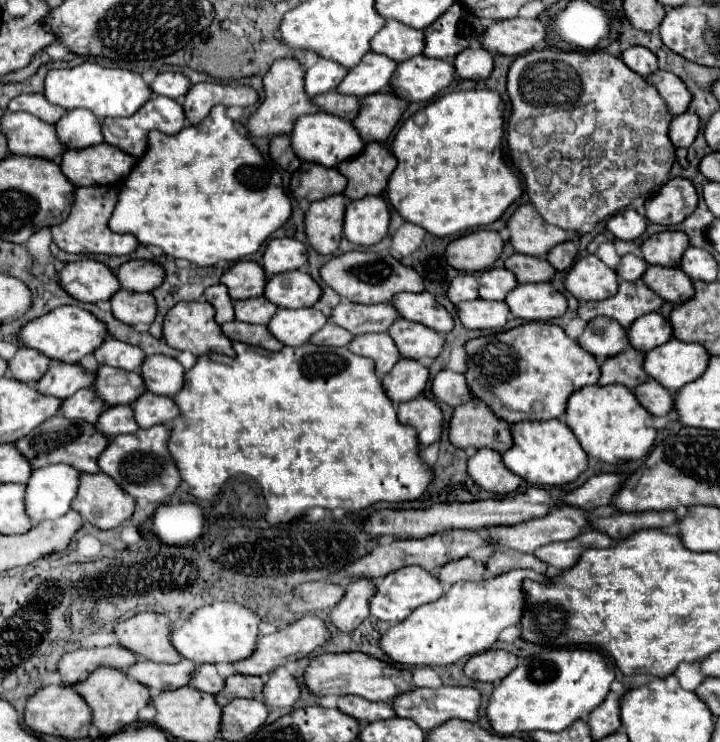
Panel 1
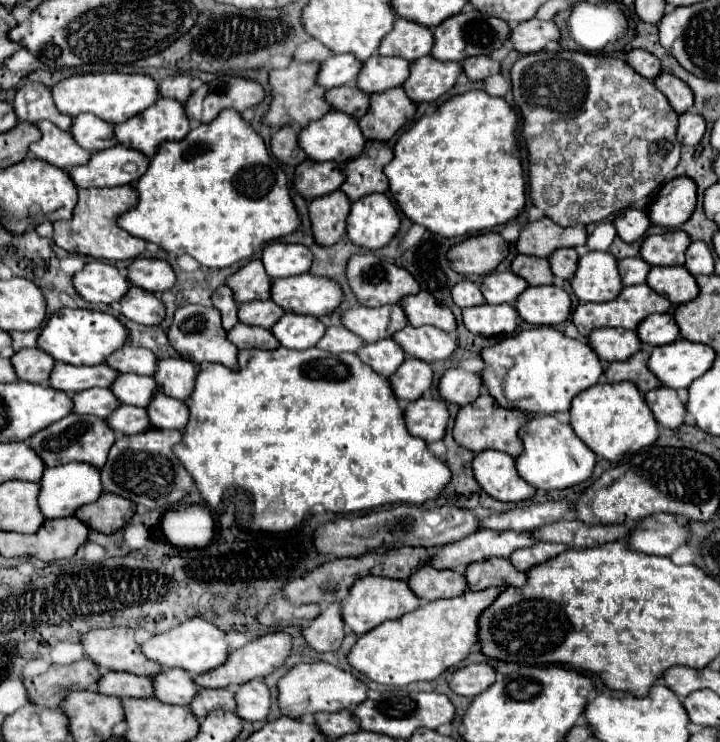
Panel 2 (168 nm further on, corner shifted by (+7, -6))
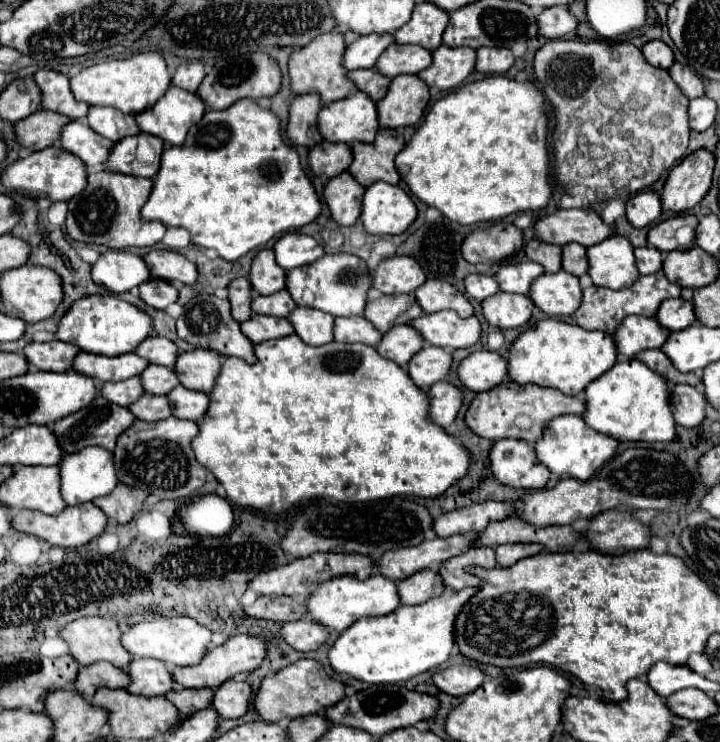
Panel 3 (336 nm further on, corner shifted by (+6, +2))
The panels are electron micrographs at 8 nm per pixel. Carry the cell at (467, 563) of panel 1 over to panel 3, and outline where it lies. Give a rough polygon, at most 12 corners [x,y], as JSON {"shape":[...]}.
{"shape":[[434,570],[416,572],[398,582],[402,606],[442,594]]}

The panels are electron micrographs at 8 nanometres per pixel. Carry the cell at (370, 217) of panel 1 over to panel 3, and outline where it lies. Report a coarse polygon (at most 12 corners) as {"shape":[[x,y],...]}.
{"shape":[[400,186],[366,188],[360,220],[370,234],[402,234],[418,208]]}

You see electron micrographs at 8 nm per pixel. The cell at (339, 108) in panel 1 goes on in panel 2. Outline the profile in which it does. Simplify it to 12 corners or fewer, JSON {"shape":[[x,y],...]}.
{"shape":[[355,86],[331,88],[325,100],[359,120],[369,108],[369,94]]}

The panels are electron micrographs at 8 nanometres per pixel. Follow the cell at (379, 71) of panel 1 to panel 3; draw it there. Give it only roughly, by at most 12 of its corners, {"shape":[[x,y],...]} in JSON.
{"shape":[[392,44],[376,62],[390,78],[418,74],[432,52],[416,44]]}

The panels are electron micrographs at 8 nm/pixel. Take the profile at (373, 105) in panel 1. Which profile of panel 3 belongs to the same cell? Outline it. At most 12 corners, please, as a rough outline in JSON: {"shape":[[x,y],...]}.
{"shape":[[396,76],[378,102],[384,128],[416,124],[430,102],[426,82]]}

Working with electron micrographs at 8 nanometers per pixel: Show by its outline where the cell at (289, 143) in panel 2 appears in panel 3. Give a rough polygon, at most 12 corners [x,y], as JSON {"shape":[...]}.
{"shape":[[310,92],[294,98],[288,138],[312,148],[322,142],[318,110],[322,100]]}

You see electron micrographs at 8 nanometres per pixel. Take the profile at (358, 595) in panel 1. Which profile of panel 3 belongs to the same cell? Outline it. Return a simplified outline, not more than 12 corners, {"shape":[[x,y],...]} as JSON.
{"shape":[[312,620],[286,622],[282,640],[298,652],[320,648],[328,628]]}

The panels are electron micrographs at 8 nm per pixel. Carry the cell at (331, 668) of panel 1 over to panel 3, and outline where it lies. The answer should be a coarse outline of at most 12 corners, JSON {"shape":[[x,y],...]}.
{"shape":[[304,658],[266,676],[254,706],[264,722],[320,714],[344,684]]}

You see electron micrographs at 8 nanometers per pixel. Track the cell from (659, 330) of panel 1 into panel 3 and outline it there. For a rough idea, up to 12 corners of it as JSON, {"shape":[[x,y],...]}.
{"shape":[[684,298],[662,302],[656,318],[672,332],[698,322]]}

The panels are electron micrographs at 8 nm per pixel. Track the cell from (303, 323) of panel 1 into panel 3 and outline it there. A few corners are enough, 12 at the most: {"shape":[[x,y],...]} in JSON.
{"shape":[[298,306],[290,314],[296,334],[310,346],[334,340],[334,316]]}

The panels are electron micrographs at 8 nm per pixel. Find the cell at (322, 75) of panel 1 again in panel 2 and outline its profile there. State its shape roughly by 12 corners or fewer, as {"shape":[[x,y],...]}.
{"shape":[[337,54],[321,62],[317,84],[351,86],[361,62],[353,54]]}

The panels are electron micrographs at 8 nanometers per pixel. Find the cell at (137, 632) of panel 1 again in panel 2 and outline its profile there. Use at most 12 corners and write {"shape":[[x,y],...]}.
{"shape":[[127,626],[91,630],[85,654],[105,670],[153,676]]}

